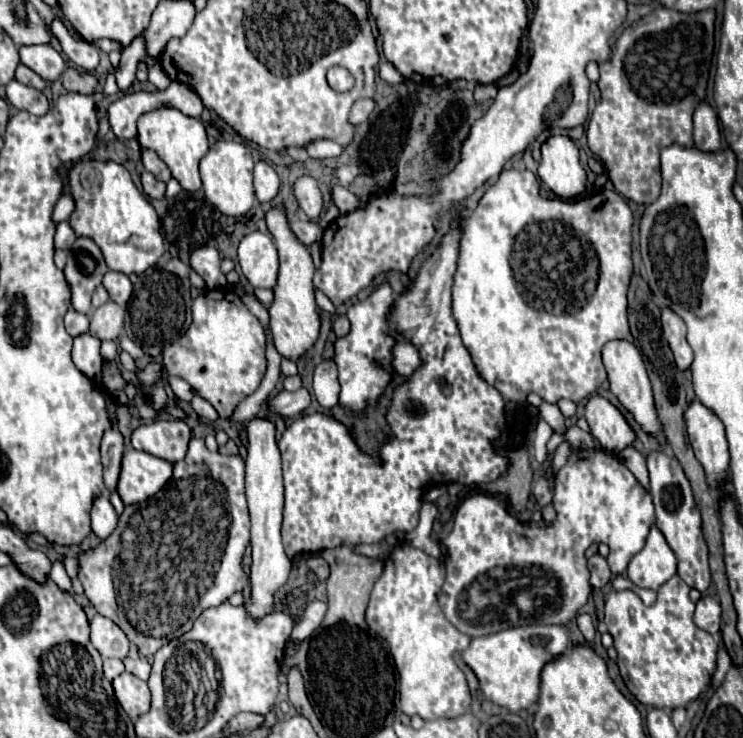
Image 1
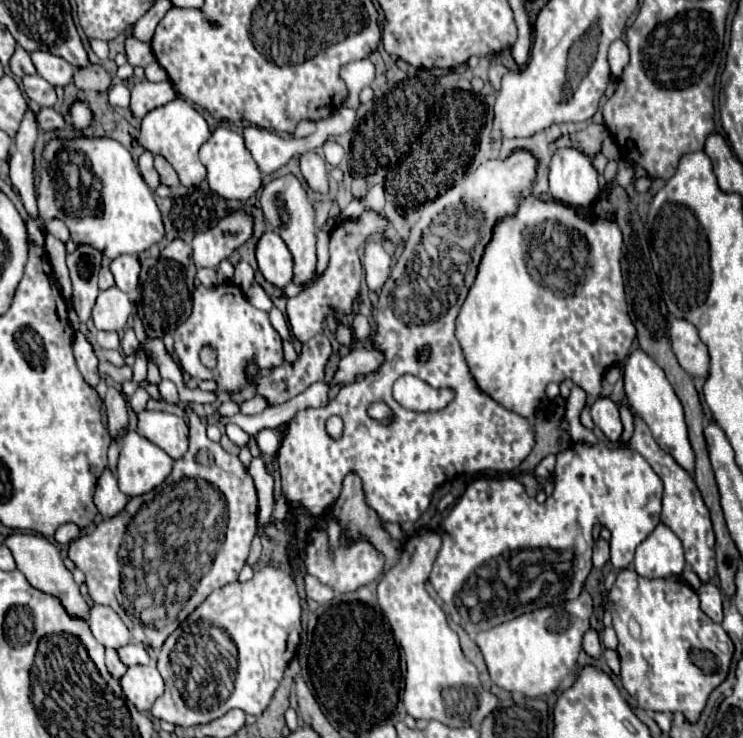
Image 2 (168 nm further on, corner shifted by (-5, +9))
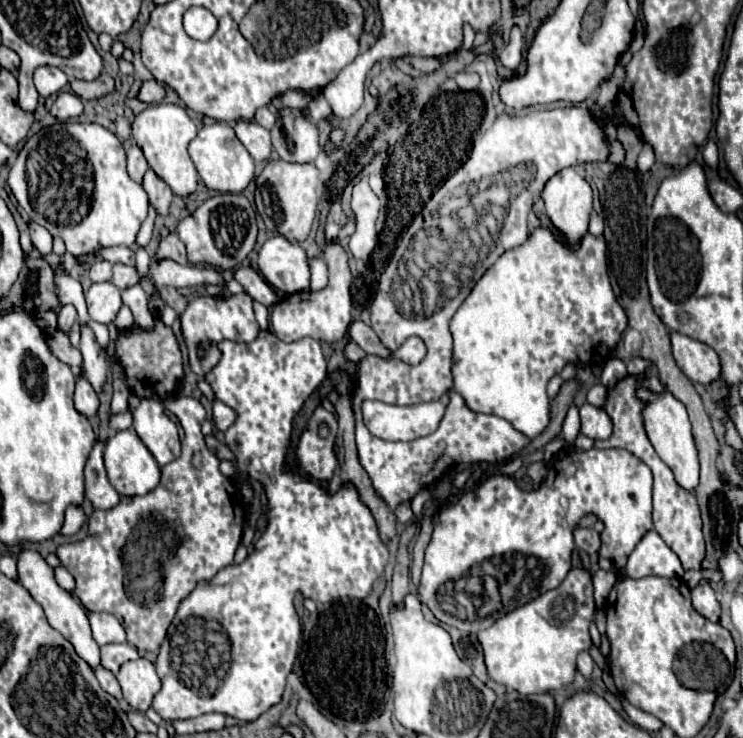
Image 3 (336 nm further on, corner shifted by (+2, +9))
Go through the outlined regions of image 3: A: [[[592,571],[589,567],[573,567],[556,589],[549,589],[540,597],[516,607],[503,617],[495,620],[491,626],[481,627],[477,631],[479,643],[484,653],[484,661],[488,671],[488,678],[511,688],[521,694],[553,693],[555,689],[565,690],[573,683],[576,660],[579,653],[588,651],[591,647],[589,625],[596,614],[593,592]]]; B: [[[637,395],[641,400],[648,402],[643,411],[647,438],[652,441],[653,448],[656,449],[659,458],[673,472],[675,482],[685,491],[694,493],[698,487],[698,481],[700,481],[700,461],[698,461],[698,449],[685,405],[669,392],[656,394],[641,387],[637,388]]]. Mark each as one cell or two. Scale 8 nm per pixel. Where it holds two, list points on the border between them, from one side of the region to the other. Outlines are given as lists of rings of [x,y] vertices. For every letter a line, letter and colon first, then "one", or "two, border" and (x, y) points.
A: one
B: one

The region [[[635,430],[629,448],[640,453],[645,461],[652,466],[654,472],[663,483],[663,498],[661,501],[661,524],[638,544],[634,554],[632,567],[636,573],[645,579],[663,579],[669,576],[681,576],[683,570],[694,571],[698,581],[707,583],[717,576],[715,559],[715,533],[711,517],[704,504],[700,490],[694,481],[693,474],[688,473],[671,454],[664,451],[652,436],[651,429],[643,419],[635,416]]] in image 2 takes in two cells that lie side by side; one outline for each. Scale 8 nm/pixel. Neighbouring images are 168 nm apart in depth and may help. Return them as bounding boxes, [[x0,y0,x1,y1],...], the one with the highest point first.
[[629,416,717,583],[632,524,685,579]]

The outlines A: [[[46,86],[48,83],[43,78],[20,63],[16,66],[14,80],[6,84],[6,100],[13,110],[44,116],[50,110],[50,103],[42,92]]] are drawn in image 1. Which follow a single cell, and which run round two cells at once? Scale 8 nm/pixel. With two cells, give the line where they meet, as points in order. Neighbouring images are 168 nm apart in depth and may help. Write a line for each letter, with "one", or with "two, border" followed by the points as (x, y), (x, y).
A: two, border (14, 79), (28, 85), (41, 91)

